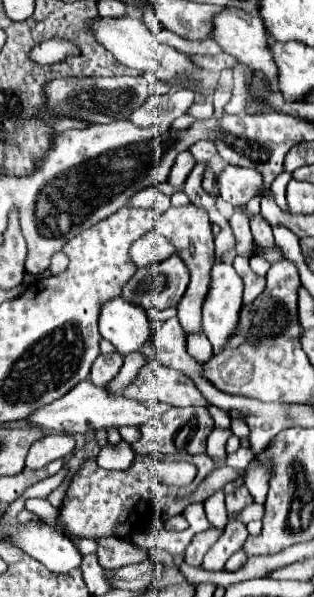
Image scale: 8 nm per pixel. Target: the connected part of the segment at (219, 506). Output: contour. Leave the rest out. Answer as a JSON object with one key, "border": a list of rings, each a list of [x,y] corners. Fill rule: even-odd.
{"border":[[[223,490],[215,492],[213,496],[209,496],[205,500],[205,512],[207,512],[207,518],[209,522],[215,526],[215,528],[225,528],[227,524],[227,510],[225,510],[225,502],[223,502],[225,494]]]}

